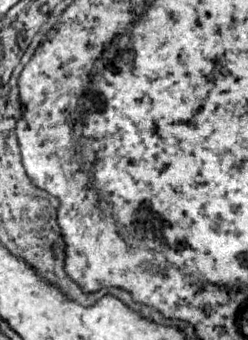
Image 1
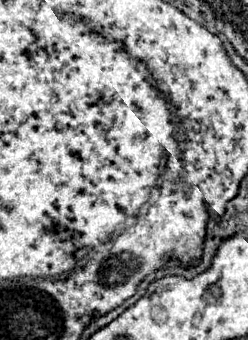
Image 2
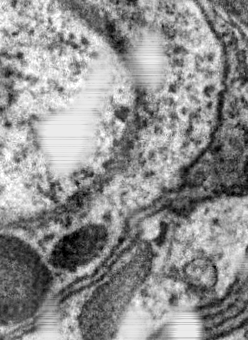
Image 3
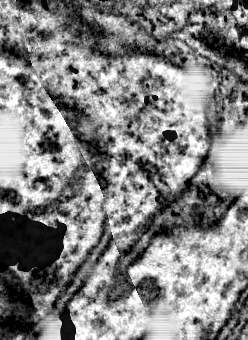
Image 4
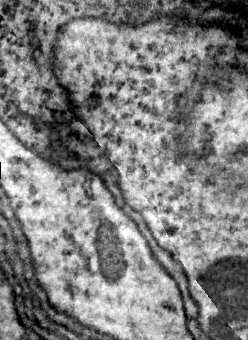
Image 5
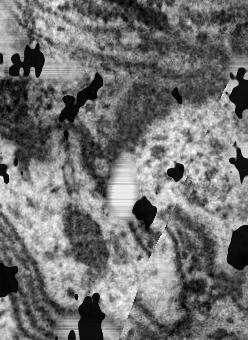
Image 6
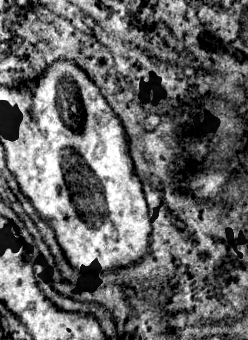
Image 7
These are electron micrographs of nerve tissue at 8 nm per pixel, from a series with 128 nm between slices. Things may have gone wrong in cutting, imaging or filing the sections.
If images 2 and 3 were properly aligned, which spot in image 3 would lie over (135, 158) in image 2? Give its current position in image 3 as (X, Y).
(128, 130)

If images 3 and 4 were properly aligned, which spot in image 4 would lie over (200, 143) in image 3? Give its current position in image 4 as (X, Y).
(194, 202)

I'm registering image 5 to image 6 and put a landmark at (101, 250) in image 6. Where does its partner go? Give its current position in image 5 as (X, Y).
(112, 236)

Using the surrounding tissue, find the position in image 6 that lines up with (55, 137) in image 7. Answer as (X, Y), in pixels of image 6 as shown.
(44, 153)

